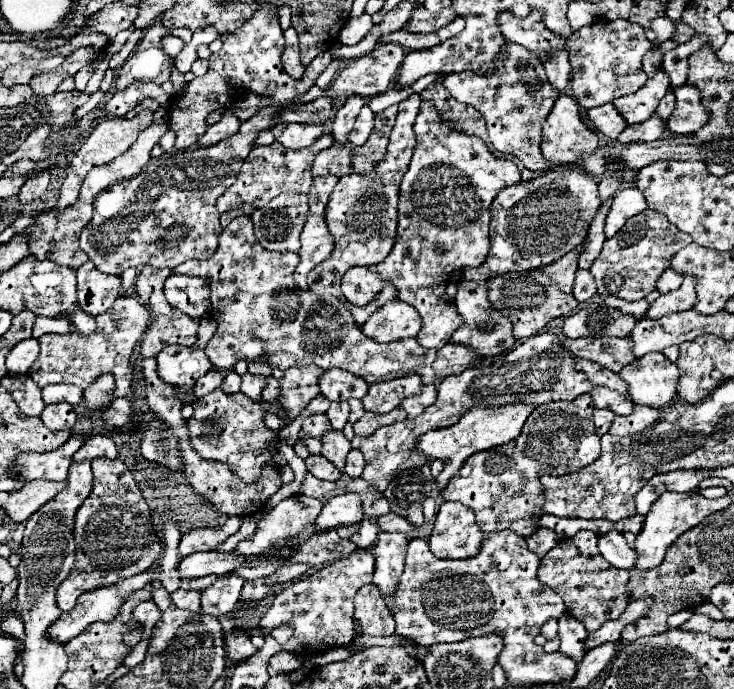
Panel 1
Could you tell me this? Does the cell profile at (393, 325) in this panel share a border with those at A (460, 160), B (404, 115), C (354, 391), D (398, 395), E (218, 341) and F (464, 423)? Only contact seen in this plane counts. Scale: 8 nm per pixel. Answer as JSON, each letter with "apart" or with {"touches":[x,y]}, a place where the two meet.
{"A":{"touches":[417,313]},"B":{"touches":[378,309]},"C":"apart","D":"apart","E":{"touches":[385,342]},"F":"apart"}

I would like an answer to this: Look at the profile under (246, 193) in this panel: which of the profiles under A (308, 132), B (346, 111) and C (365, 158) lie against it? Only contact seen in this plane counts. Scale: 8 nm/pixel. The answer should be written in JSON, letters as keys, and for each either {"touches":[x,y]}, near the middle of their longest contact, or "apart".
{"A":{"touches":[302,147]},"B":{"touches":[331,136]},"C":{"touches":[316,155]}}

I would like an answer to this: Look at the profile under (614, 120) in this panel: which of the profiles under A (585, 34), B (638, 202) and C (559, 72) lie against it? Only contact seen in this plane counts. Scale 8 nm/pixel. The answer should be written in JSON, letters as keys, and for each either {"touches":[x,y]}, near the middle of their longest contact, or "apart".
{"A":{"touches":[599,105]},"B":"apart","C":"apart"}

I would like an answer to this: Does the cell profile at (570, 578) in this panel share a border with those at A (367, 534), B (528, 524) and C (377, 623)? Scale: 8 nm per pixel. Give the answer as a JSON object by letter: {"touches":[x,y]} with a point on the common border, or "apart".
{"A":"apart","B":"apart","C":"apart"}

